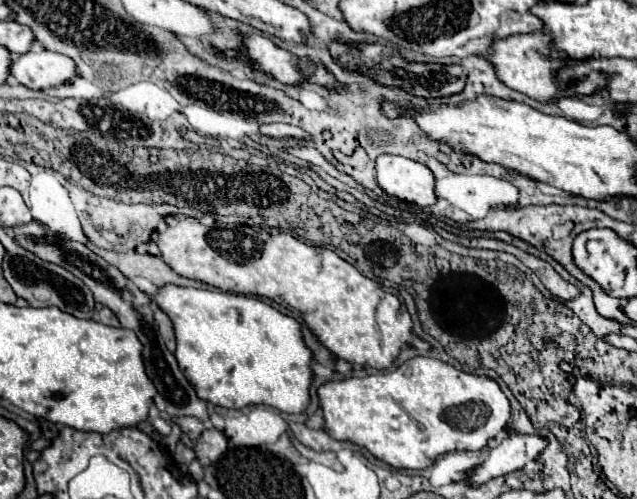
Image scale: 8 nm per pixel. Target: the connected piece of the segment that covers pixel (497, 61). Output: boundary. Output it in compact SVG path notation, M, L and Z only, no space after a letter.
M535 31L535 33L527 33L527 35L511 35L507 39L495 39L495 43L491 45L491 49L487 51L487 61L493 65L497 77L511 89L521 91L533 99L539 101L553 101L557 97L571 97L573 93L583 93L589 95L597 89L601 89L607 81L607 75L603 73L589 73L585 81L579 81L575 87L563 89L555 83L555 71L563 65L567 65L565 61L557 61L549 57L549 47L551 47L551 37L547 33Z

